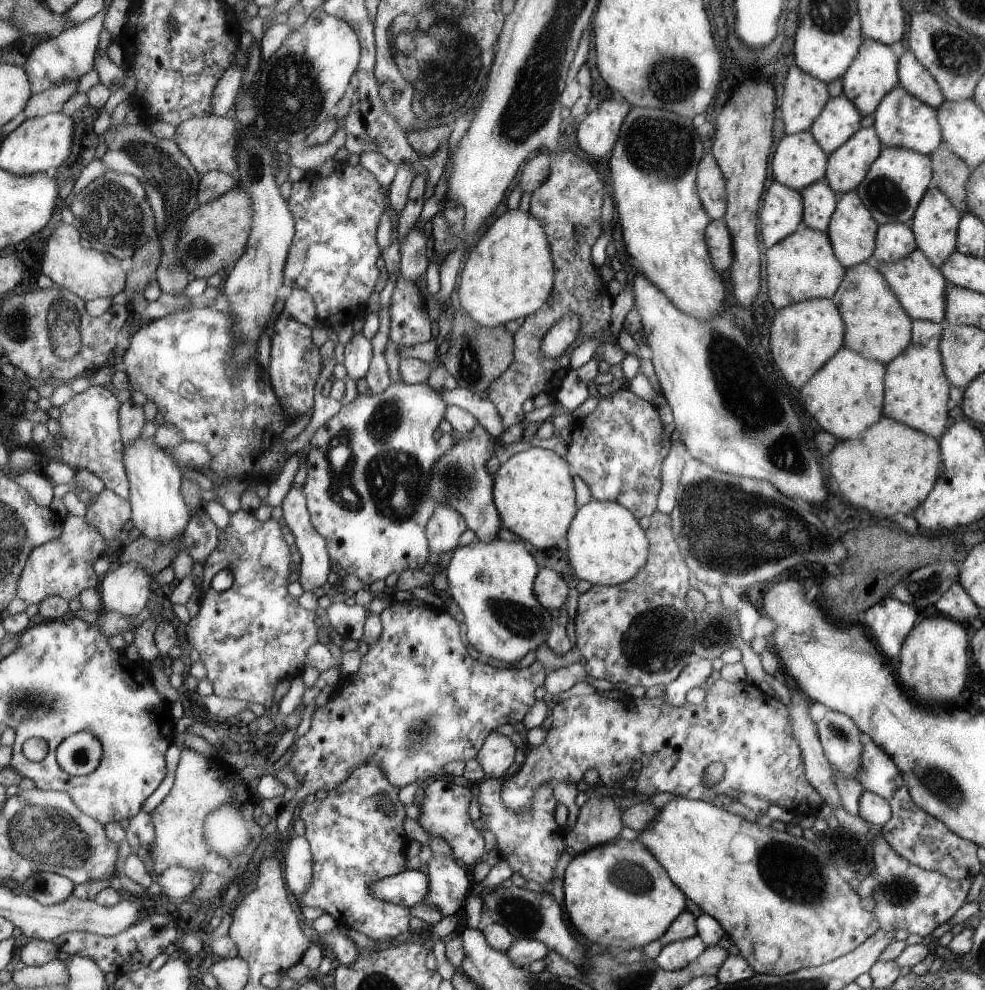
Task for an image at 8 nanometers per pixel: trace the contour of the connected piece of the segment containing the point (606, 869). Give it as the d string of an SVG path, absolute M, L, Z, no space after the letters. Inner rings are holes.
M617 837L612 842L578 853L563 874L564 896L561 900L566 904L572 923L590 941L606 947L620 948L621 951L642 948L663 937L671 929L671 923L687 909L687 896L638 839L630 842Z

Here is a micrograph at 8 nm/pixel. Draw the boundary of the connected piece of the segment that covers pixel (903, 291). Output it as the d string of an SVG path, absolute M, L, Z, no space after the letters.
M917 248L906 258L892 264L878 262L873 257L869 260L872 266L879 269L880 274L888 281L888 286L895 291L896 296L902 303L904 310L912 317L912 320L928 320L932 322L944 323L947 318L947 279L942 271L931 262L927 255Z

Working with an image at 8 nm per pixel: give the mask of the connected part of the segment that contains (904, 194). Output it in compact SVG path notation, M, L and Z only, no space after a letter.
M884 147L868 170L867 177L855 191L879 225L894 222L910 223L916 209L919 208L920 201L927 193L930 182L932 182L932 168L928 156L904 147Z

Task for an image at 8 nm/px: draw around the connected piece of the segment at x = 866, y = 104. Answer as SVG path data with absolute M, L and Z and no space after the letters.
M864 39L862 48L844 73L842 84L843 94L855 103L864 116L870 116L882 104L883 98L899 84L898 56L890 45Z

